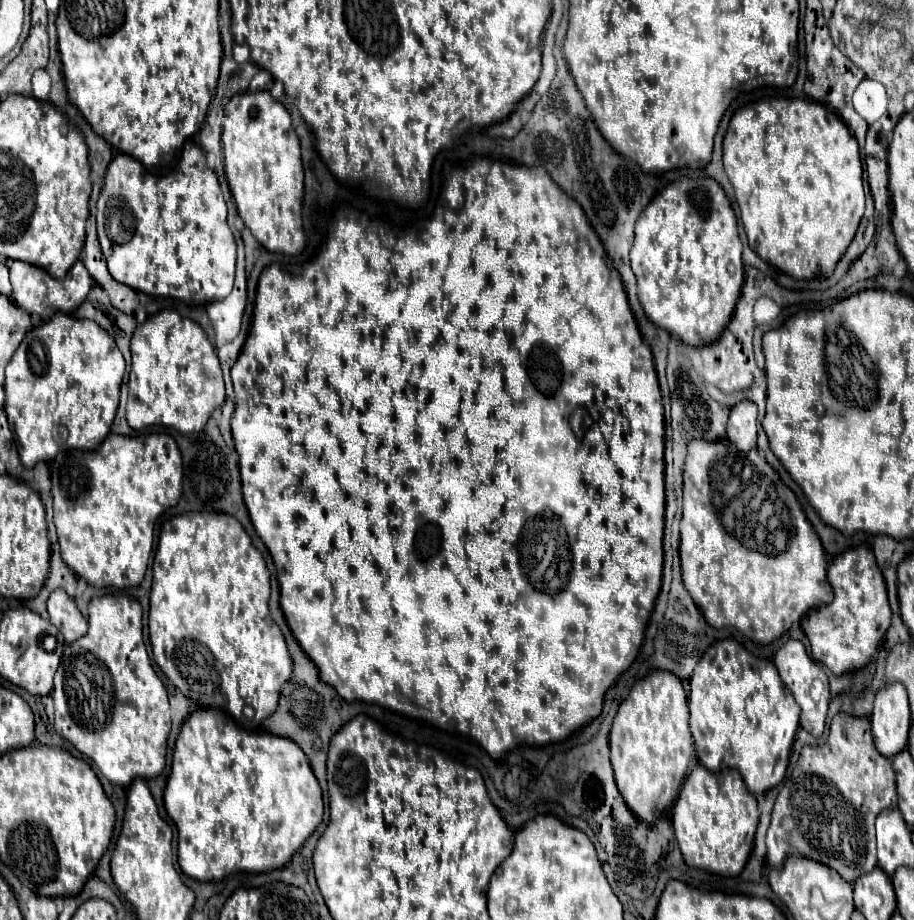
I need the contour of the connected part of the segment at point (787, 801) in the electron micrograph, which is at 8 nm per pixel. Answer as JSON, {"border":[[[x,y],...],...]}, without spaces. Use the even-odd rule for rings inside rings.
{"border":[[[836,714],[826,742],[830,748],[808,744],[802,748],[792,784],[778,794],[766,834],[766,862],[782,866],[788,854],[800,852],[854,882],[876,866],[874,820],[880,810],[896,808],[896,776],[890,760],[872,742],[868,718]]]}

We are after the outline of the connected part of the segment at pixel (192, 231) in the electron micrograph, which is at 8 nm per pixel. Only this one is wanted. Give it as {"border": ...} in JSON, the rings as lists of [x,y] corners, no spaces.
{"border":[[[188,140],[184,144],[178,168],[162,178],[146,172],[138,160],[120,152],[106,170],[104,188],[98,198],[98,240],[114,280],[148,296],[170,296],[184,302],[210,304],[224,300],[234,286],[236,242],[226,216],[226,202],[218,178],[214,170],[208,168],[204,152],[196,142]]]}

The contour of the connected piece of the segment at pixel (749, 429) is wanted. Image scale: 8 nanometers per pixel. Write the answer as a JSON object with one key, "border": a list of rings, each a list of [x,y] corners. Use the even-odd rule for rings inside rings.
{"border":[[[742,400],[730,410],[728,418],[728,440],[742,452],[756,448],[756,404]]]}

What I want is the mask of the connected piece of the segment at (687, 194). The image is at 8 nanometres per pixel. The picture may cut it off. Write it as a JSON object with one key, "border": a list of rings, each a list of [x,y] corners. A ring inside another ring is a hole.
{"border":[[[680,178],[664,192],[654,196],[654,200],[638,218],[634,232],[636,238],[630,260],[632,272],[638,280],[638,298],[648,320],[652,320],[656,326],[662,326],[690,346],[706,346],[718,340],[722,328],[726,328],[734,312],[734,304],[744,282],[738,224],[732,204],[722,186],[712,178]]]}

